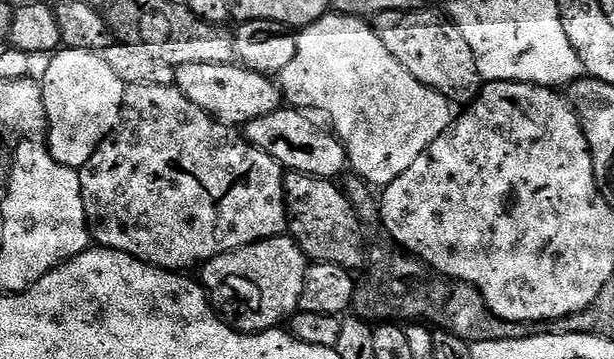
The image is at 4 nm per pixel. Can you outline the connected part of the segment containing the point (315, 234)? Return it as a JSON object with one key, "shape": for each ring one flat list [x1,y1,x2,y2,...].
{"shape":[[289,172,285,178,285,203,288,235,297,241,306,258,319,264,334,264,350,270,364,266,367,248,365,252,361,220,357,217,360,215,345,197,344,187,331,180,320,180,317,176]]}

